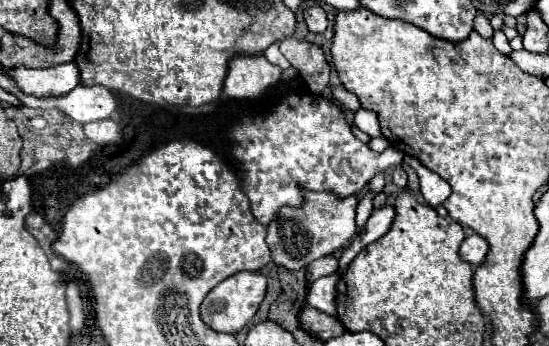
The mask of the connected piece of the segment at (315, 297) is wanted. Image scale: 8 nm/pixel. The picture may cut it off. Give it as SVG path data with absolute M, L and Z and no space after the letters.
M330 274L324 278L318 278L310 284L310 290L306 294L306 304L314 306L316 310L336 316L336 284L338 284L338 274Z

